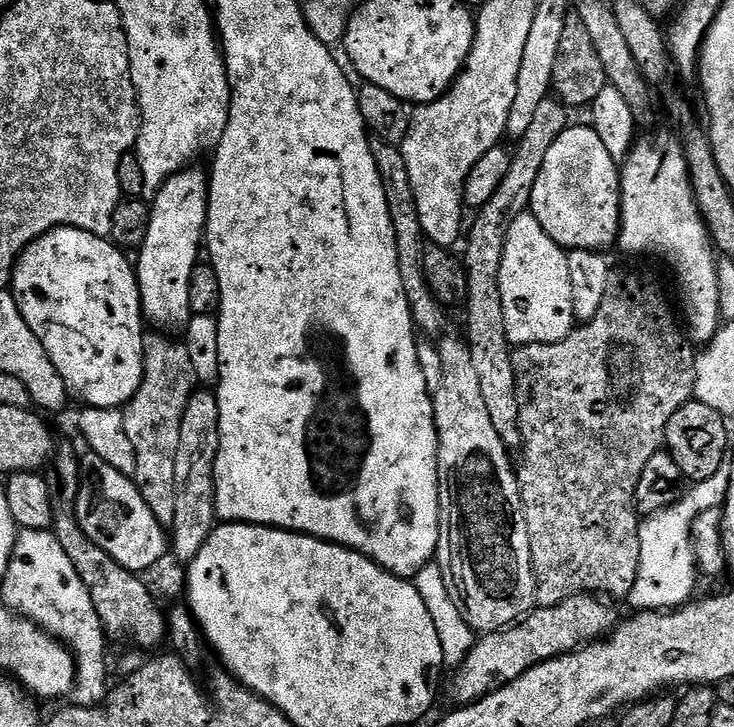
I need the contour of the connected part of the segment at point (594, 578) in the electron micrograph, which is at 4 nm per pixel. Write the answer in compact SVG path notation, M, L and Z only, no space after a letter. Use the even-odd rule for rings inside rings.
M617 271L612 277L610 286L606 286L606 299L602 302L602 307L598 309L598 314L594 314L594 318L590 318L587 322L581 323L579 327L573 330L565 340L559 340L553 344L526 344L517 347L512 353L512 365L516 371L516 389L518 390L518 398L520 399L520 434L522 437L522 453L524 452L524 457L522 457L521 460L518 460L520 497L524 503L526 530L530 534L532 573L536 575L536 602L541 608L549 608L555 604L561 604L561 602L571 596L583 596L585 594L599 594L604 598L609 598L608 596L620 596L620 598L626 598L630 594L630 590L638 578L638 562L640 561L640 526L642 523L641 517L638 515L636 510L638 478L642 478L642 470L646 470L646 462L650 462L650 458L654 458L654 454L665 447L664 435L666 434L666 426L670 422L670 418L674 418L674 414L678 414L680 407L693 399L696 391L696 362L698 356L695 351L692 353L693 345L690 343L689 337L686 335L685 329L682 327L678 316L677 320L678 321L676 321L675 314L672 313L671 306L668 305L667 298L660 293L660 288L654 281L647 280L644 276L635 276L632 272Z

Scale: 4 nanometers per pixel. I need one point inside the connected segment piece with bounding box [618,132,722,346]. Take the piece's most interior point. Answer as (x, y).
(659, 217)

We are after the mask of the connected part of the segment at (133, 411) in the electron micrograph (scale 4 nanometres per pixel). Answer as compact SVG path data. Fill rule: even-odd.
M156 330L149 331L144 337L144 380L138 386L132 401L124 405L122 411L126 434L130 437L136 455L136 485L142 498L146 498L146 506L150 506L154 518L158 518L158 522L165 526L174 522L174 462L178 458L178 438L182 438L182 414L186 414L186 406L197 388L194 362L190 362L190 350L187 346L171 335L163 335Z

